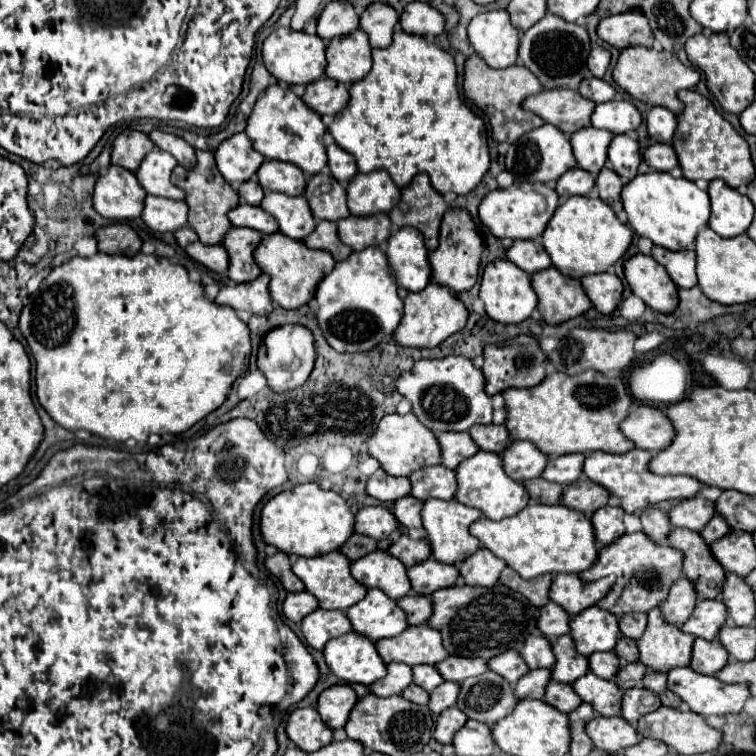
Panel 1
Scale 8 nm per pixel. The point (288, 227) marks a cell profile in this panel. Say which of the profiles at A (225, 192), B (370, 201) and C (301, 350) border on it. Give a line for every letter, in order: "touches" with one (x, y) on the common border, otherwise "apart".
A: apart
B: apart
C: apart

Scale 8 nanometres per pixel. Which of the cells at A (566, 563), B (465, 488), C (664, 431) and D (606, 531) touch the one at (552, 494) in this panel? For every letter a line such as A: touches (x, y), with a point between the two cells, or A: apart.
A: touches (545, 503)
B: touches (527, 491)
C: apart
D: apart

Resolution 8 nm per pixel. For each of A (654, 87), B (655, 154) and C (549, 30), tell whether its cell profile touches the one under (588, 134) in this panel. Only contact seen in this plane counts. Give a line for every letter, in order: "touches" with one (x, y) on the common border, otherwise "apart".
A: apart
B: apart
C: apart

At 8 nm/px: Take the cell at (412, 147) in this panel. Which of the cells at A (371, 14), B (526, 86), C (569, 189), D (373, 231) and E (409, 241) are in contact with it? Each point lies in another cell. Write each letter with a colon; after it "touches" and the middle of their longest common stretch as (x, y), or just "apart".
A: touches (389, 43)
B: touches (470, 104)
C: apart
D: apart
E: apart

